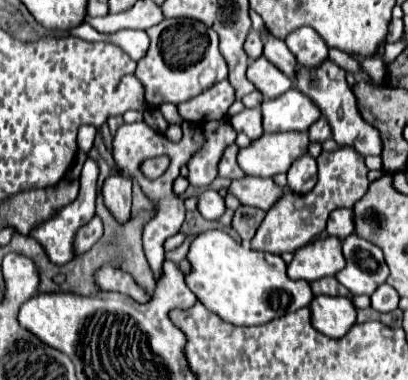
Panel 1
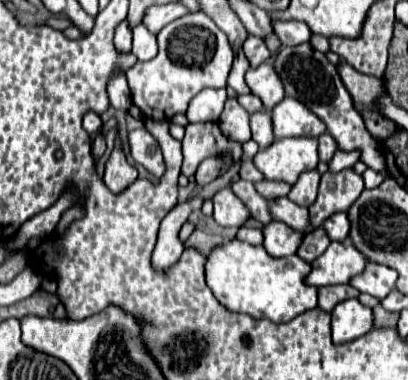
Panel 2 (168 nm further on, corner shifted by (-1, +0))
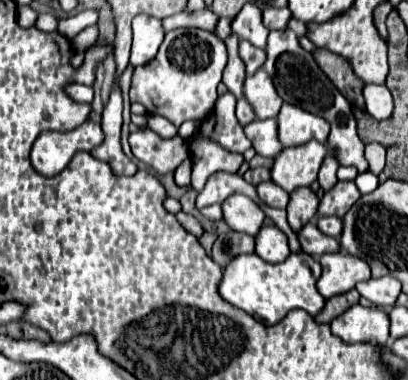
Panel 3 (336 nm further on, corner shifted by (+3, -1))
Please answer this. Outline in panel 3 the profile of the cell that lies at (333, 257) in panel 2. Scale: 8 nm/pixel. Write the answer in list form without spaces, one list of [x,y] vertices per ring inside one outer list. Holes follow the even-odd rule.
[[[346,251],[322,255],[320,265],[322,265],[322,275],[316,287],[326,299],[350,291],[358,281],[370,279],[368,263]]]

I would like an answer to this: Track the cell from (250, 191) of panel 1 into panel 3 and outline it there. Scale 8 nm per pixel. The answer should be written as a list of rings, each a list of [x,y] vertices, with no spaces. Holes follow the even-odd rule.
[[[306,223],[298,233],[296,233],[304,253],[312,255],[312,257],[320,257],[322,253],[330,253],[330,251],[338,251],[340,245],[334,237],[326,237],[322,235],[322,231],[318,231],[316,223]]]

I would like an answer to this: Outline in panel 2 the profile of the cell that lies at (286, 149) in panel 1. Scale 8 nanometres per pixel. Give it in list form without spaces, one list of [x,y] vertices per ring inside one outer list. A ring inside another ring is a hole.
[[[284,138],[262,148],[254,158],[256,168],[266,180],[282,180],[294,184],[302,172],[318,166],[316,138]]]

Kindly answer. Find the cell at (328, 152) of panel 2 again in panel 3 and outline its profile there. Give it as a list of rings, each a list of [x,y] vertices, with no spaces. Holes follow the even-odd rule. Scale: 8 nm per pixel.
[[[326,155],[326,159],[322,161],[322,167],[320,167],[320,173],[318,173],[318,181],[320,181],[320,187],[322,189],[330,189],[336,185],[336,169],[338,169],[338,161],[334,159],[334,155]]]

